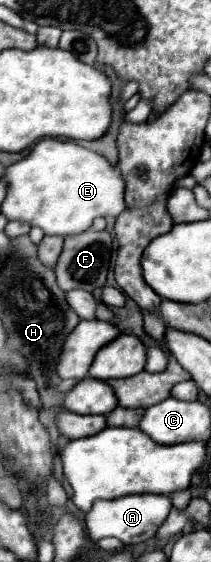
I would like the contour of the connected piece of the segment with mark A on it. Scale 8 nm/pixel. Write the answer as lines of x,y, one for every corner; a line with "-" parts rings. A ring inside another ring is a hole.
130,494
116,500
98,500
86,514
86,528
94,542
112,536
124,544
140,544
154,538
154,534
170,514
170,510
172,510
170,498
158,494

